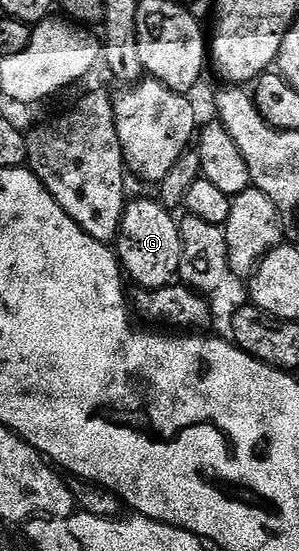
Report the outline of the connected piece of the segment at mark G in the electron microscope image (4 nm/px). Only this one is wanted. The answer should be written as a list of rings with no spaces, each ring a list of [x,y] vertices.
[[[130,199],[121,216],[121,228],[117,231],[115,251],[124,275],[130,281],[133,279],[138,284],[138,289],[170,287],[178,279],[183,254],[178,217],[170,209],[164,208],[160,199]]]

